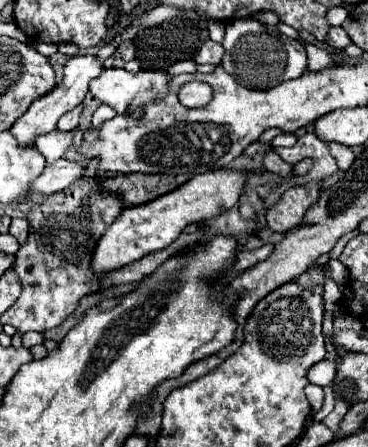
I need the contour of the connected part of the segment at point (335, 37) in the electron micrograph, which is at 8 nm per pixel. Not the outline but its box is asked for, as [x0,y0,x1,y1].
[327,27,351,49]

